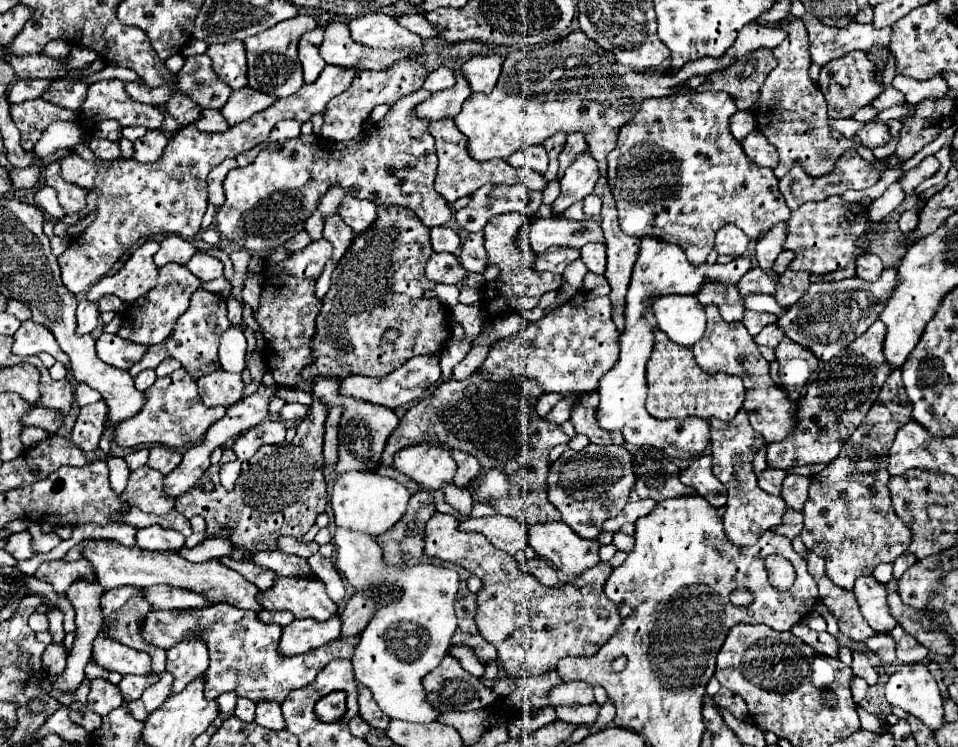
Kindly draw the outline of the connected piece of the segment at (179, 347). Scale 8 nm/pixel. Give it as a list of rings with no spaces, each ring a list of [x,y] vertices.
[[[197,290],[191,296],[189,308],[177,320],[177,326],[173,328],[171,338],[167,338],[165,342],[161,342],[157,346],[149,346],[145,358],[141,358],[141,362],[135,364],[133,368],[129,368],[127,372],[135,378],[141,370],[145,370],[145,368],[157,368],[165,358],[175,358],[175,360],[179,360],[183,364],[183,368],[193,378],[199,378],[201,374],[207,374],[209,370],[215,370],[219,366],[219,360],[217,360],[219,338],[229,328],[231,328],[231,322],[227,318],[225,300],[221,296],[217,296],[217,294],[211,294],[211,292],[205,292],[205,290]]]

